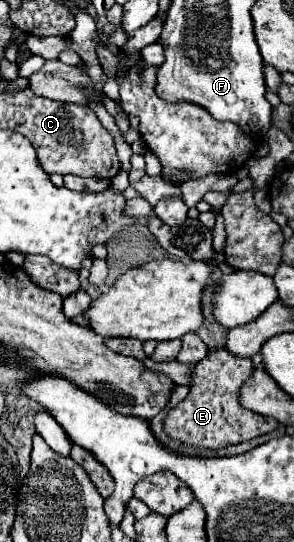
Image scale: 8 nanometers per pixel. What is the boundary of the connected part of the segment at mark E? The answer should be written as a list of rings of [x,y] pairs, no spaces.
[[[212,349],[208,351],[208,355],[196,363],[194,371],[192,371],[192,383],[190,383],[190,393],[188,397],[176,407],[168,411],[168,417],[164,421],[164,431],[170,439],[176,439],[180,443],[186,445],[194,445],[194,447],[204,447],[204,449],[222,449],[228,445],[236,445],[248,439],[254,439],[258,435],[270,433],[278,427],[278,421],[272,417],[264,417],[258,415],[246,407],[242,407],[240,403],[240,389],[242,383],[246,383],[252,375],[252,359],[242,359],[236,355],[230,355],[230,351],[226,349]]]

